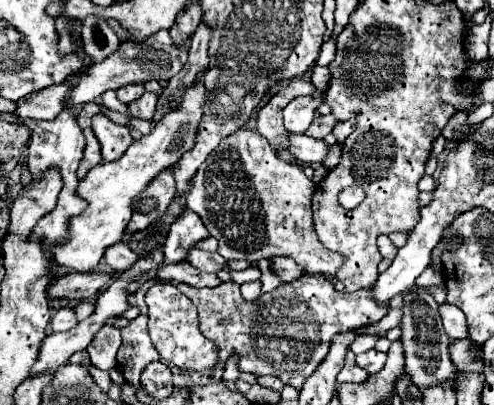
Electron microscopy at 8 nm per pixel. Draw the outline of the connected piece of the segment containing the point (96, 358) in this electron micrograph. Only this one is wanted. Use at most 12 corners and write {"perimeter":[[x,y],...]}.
{"perimeter":[[106,324],[86,348],[100,370],[116,366],[122,330]]}

